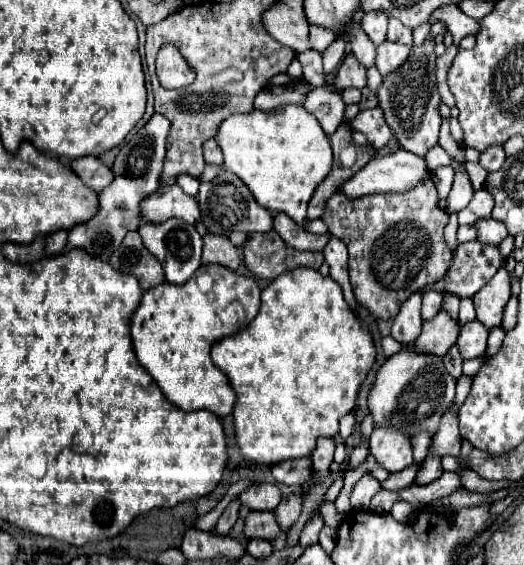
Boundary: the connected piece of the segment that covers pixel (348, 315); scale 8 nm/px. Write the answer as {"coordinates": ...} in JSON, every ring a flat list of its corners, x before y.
{"coordinates":[[302,268,302,270,292,270,288,274,282,274,280,278,270,282,262,290,262,306,260,306,258,316,244,330,236,332,228,338,222,338,212,346,212,362,226,374,232,390,236,392,236,404,234,404,232,416,234,416,236,442,238,442,238,448,240,448,240,454,244,456,244,460,248,460,252,464,280,464,286,460,296,460,296,458,308,456,312,452,312,446,316,446,318,438,334,438,334,434,338,432,338,420,342,416,350,414,356,406,358,388,364,382,370,366,374,364,374,356,376,356,376,350,372,344,372,336,362,326,358,316,348,308,340,286,330,276,322,276,318,270,312,270,312,268]]}

